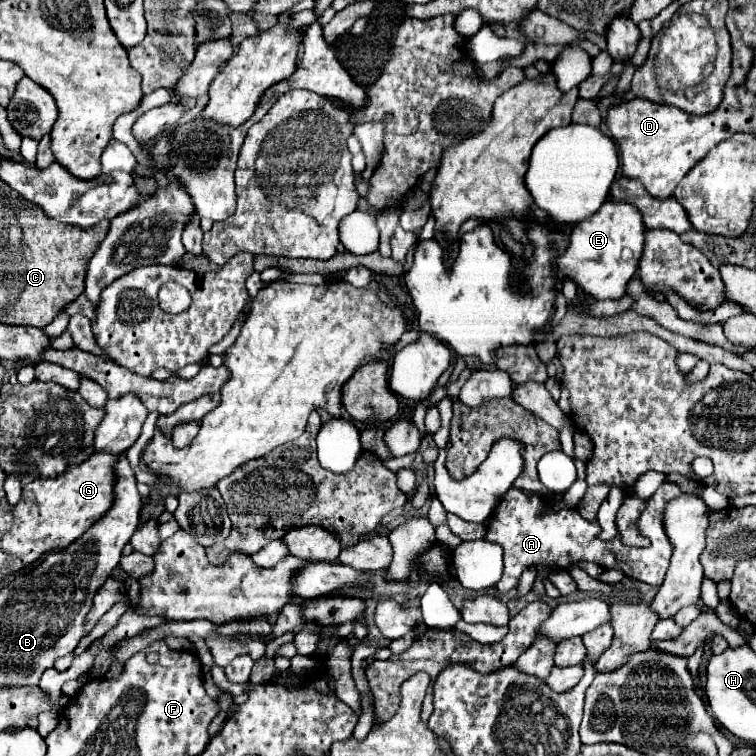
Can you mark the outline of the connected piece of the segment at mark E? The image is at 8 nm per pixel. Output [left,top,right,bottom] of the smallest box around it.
[556,199,644,301]

